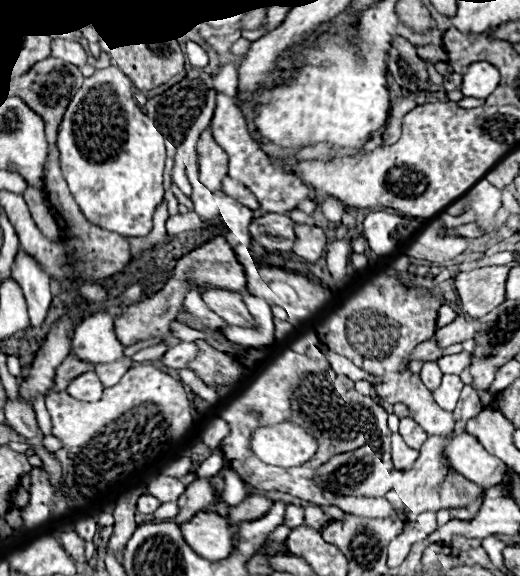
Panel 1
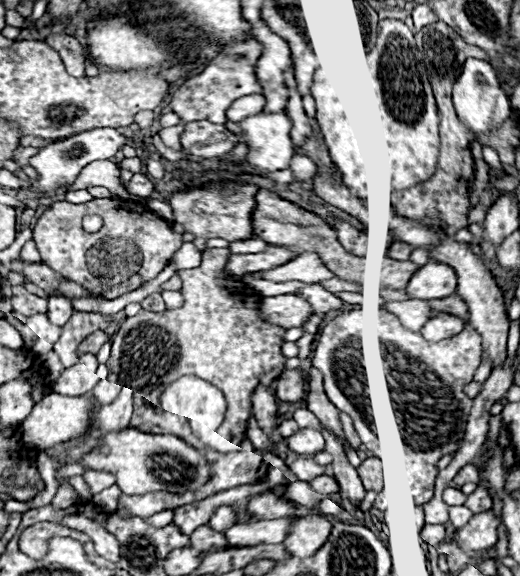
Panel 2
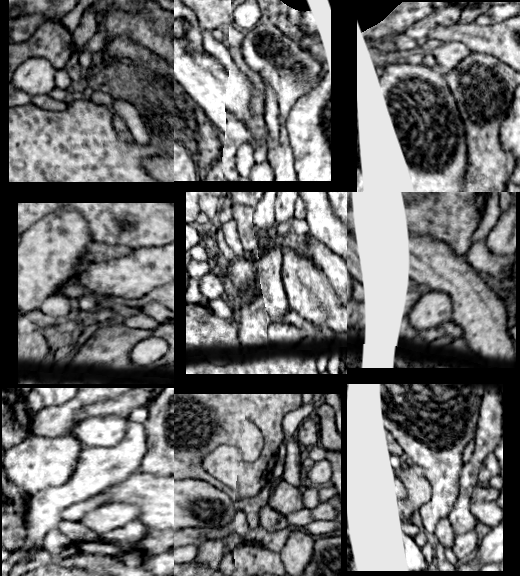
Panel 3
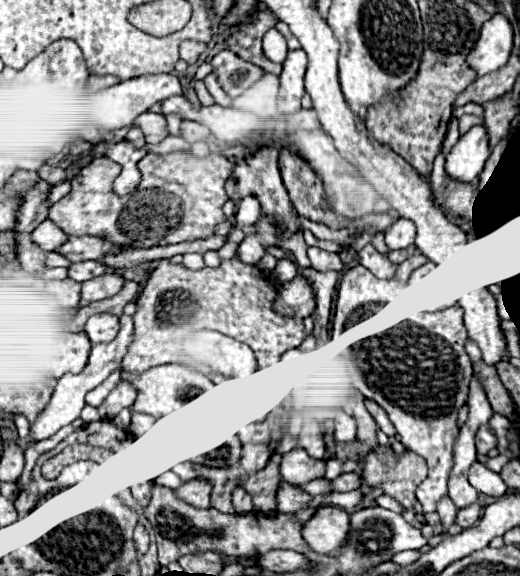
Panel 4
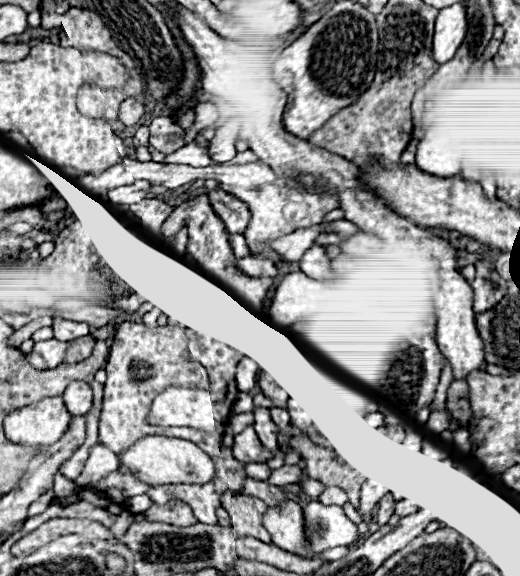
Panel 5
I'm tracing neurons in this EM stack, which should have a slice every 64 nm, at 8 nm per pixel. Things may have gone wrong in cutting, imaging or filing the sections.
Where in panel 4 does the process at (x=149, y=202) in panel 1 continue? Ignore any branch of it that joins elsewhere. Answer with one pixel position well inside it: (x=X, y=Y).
(x=380, y=31)

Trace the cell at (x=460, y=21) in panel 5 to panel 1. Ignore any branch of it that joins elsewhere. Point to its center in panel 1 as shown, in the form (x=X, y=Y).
(x=15, y=139)

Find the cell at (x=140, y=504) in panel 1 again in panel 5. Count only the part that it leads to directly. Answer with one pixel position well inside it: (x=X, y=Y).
(x=286, y=474)

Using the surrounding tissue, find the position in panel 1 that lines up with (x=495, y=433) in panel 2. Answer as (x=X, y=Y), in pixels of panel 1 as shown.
(x=38, y=483)

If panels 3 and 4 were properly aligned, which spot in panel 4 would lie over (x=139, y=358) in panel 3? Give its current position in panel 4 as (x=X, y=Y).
(x=119, y=191)

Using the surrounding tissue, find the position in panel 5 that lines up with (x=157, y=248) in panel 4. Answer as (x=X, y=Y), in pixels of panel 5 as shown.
(x=120, y=313)

